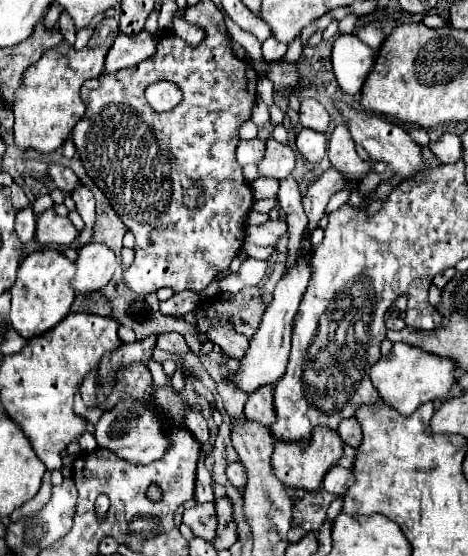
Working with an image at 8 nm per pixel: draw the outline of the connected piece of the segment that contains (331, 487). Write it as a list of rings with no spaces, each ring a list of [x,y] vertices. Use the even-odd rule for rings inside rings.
[[[333,465],[323,477],[323,489],[337,497],[343,497],[345,491],[349,489],[349,485],[353,485],[353,471],[343,469],[339,465]]]

